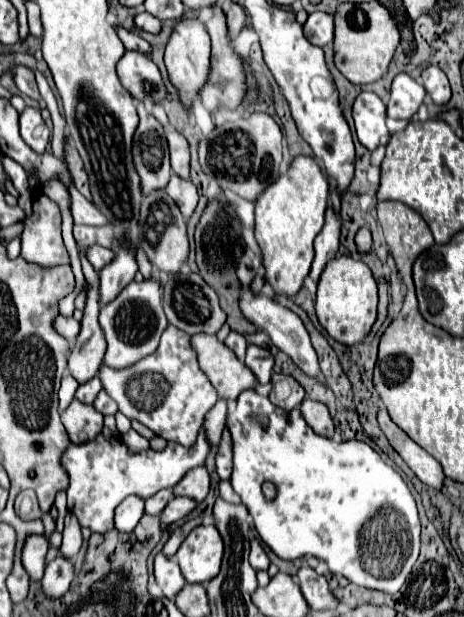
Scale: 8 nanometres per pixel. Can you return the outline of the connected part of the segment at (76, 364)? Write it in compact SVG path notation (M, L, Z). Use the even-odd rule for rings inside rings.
M79 247L79 259L83 265L85 279L87 279L87 299L85 299L85 291L75 299L75 307L77 309L85 307L85 309L83 309L83 319L81 319L81 333L77 335L77 341L69 355L69 371L79 383L87 383L91 377L95 377L95 373L99 371L103 363L107 341L97 321L99 275L91 267L91 263L85 259L85 253L81 251L81 247Z

